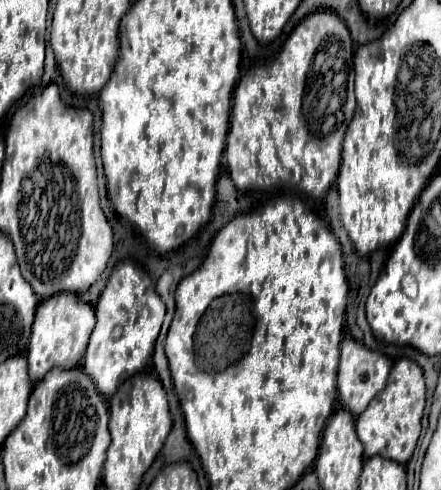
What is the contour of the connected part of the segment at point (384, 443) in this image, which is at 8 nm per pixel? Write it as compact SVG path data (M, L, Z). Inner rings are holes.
M401 357L395 361L385 389L369 403L369 407L357 415L357 437L363 443L365 457L383 455L399 463L407 463L413 455L415 443L421 435L421 417L425 409L425 379L421 367Z

